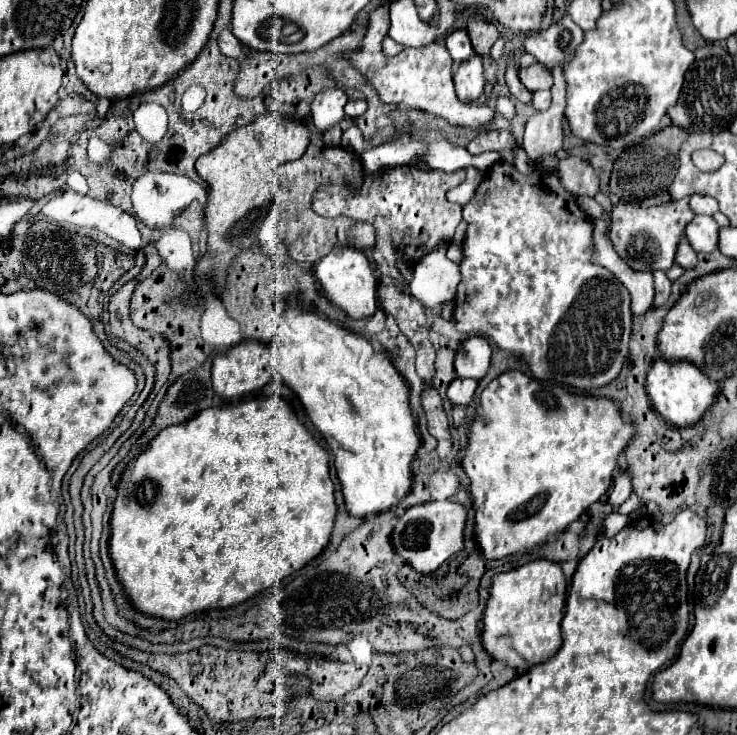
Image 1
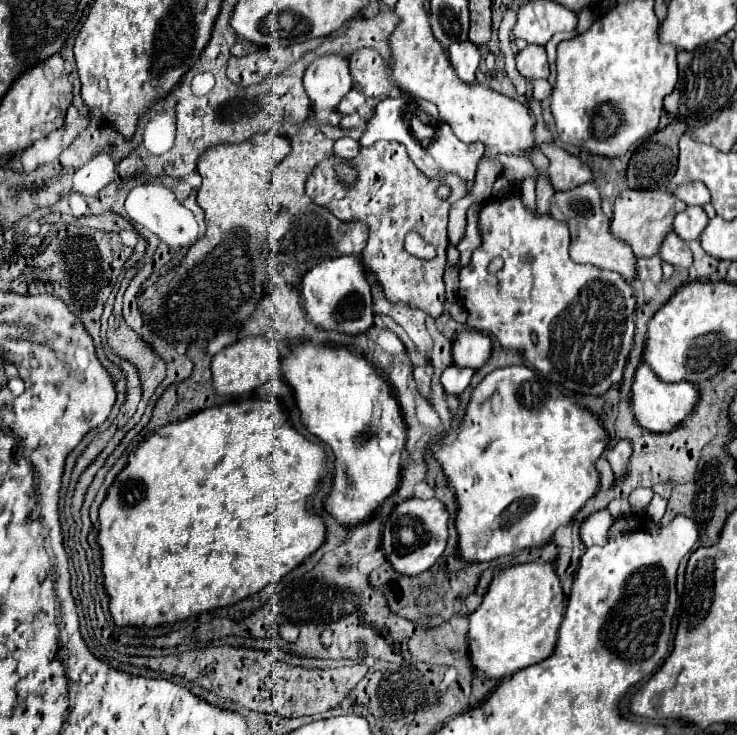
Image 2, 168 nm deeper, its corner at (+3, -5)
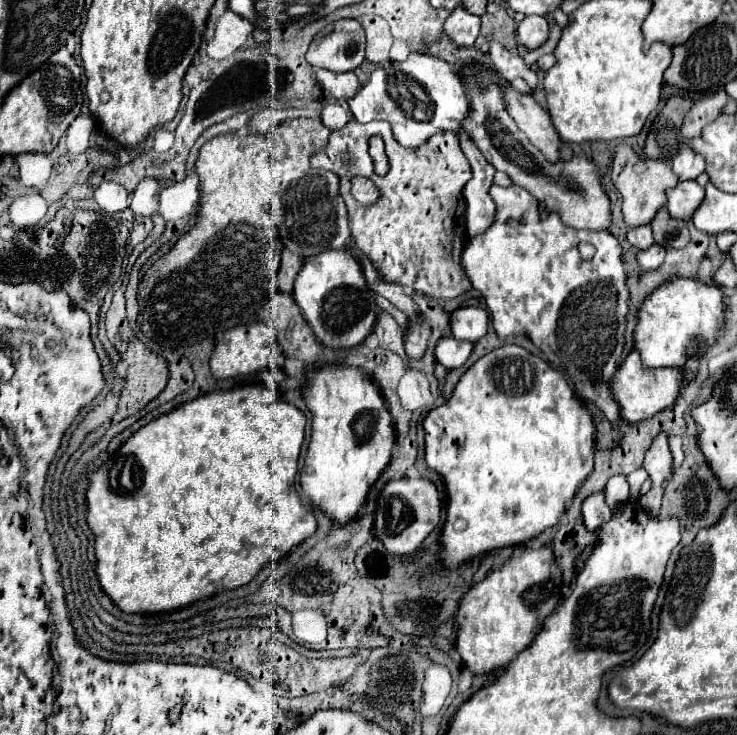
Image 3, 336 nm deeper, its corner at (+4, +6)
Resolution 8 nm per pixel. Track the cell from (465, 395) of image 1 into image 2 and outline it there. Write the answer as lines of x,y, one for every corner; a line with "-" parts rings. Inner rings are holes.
450,365
450,367
446,367
444,373
442,373
442,387
444,387
446,393
460,395
460,393
468,387
472,375
474,375
474,371
468,369
468,367

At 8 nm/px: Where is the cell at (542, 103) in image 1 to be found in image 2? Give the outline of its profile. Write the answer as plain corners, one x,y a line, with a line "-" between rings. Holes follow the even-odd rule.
538,79
538,81
534,81
534,97
538,99
538,101
544,101
546,97
550,97
550,93
552,93
552,85
548,83
548,79

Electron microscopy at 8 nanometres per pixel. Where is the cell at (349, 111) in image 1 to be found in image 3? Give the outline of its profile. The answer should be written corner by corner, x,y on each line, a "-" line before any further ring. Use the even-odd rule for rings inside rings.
315,70
317,80
323,86
323,92
333,96
333,98
351,98
359,90
359,80
353,72
343,72
343,74
333,74
327,70

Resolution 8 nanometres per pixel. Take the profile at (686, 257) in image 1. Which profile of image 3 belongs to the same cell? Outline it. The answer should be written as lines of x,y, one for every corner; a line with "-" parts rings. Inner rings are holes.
661,208
651,222
653,238
659,246
665,248
685,248
689,244
689,230
683,220
675,220
669,216
667,208

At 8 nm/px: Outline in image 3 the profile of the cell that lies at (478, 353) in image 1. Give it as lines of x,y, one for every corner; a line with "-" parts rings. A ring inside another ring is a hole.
459,308
451,314
451,332
453,338
461,340
461,342
479,342
485,334
487,334
487,324
489,324
489,316
483,308

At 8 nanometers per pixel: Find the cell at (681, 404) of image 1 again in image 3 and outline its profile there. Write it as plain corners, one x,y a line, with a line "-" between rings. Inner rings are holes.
633,350
625,362
615,372
613,380
613,396
621,406
621,418
627,422
641,422
657,416
659,412
667,410
681,394
683,374
679,368
645,368
641,364
641,356

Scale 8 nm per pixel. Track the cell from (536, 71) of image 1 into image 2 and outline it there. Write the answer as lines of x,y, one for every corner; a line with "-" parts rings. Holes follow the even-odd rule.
526,45
522,51
518,51
516,63
518,63
518,71
530,81
536,81
542,77
546,79
550,75
544,45

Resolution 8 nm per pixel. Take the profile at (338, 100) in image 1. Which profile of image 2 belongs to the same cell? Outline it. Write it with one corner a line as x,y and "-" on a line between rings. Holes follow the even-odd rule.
330,53
314,59
304,73
304,89
314,101
314,109
336,109
352,89
350,57

